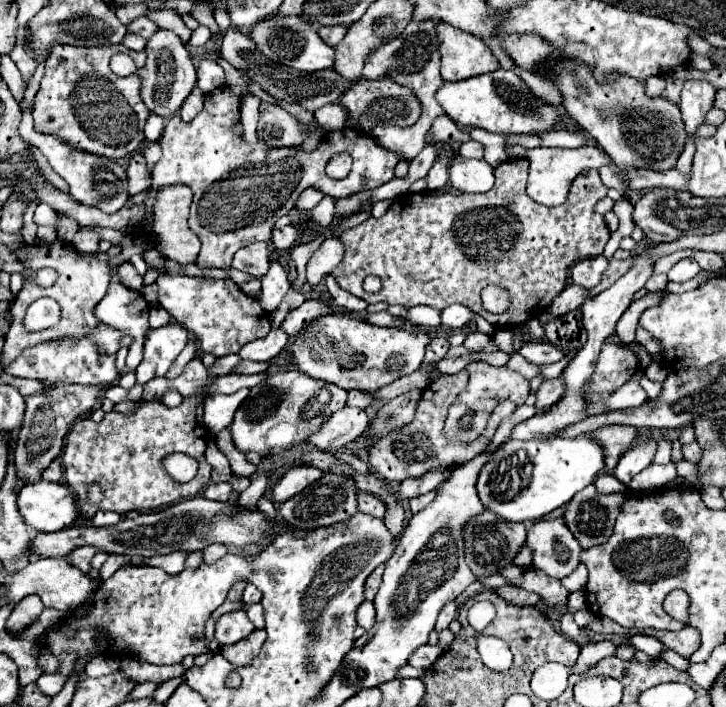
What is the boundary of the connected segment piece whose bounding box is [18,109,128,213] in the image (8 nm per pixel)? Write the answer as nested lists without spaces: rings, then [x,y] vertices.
[[[24,109],[22,111],[22,121],[20,121],[20,137],[30,143],[36,145],[44,157],[48,159],[50,167],[68,183],[70,187],[70,195],[80,201],[82,205],[92,205],[98,207],[104,213],[116,213],[128,199],[126,195],[126,173],[122,169],[122,165],[118,165],[112,159],[100,157],[100,155],[92,155],[88,151],[80,151],[80,149],[72,149],[66,141],[54,137],[54,135],[46,135],[36,131],[34,127],[34,119],[32,119],[32,109]]]

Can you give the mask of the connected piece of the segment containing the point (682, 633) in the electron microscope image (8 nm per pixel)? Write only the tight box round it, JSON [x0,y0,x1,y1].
[644,627,698,659]

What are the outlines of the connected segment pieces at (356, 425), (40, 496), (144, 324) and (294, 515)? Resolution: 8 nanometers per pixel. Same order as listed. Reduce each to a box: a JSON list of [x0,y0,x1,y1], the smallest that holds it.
[[310,407,368,453],[18,481,78,531],[94,283,150,373],[278,473,358,529]]

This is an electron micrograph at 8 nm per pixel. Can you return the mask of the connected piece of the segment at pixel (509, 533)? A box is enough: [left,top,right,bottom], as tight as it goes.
[464,511,526,579]

